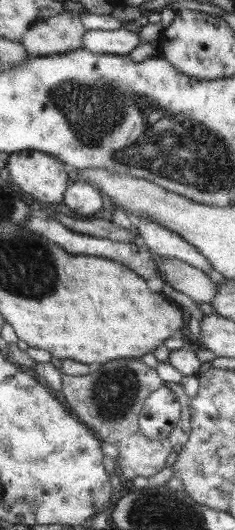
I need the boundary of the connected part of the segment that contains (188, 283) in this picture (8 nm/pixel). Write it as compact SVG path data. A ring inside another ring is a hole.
M152 254L161 279L167 282L175 291L187 295L193 301L210 303L216 294L216 283L198 269L171 257L161 257Z

